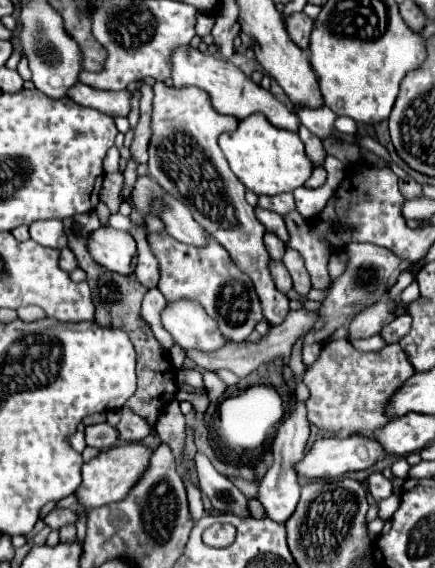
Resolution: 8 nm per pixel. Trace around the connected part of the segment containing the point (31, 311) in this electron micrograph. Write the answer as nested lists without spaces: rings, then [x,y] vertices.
[[[24,306],[22,310],[16,310],[18,312],[18,318],[24,320],[24,322],[34,322],[34,320],[40,320],[44,318],[46,314],[42,310],[38,310],[36,306]]]

